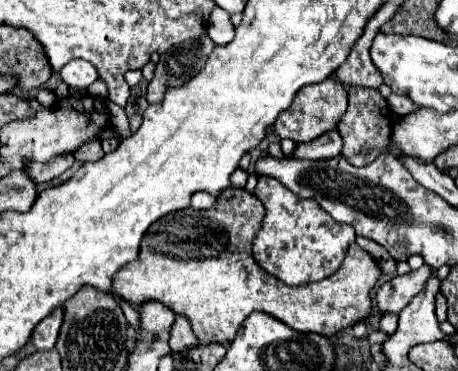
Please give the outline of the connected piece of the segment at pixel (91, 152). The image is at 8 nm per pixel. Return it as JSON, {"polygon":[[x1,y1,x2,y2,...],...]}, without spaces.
{"polygon":[[94,138,92,142,86,142,84,146,80,146,74,152,74,158,82,160,82,162,86,162,86,160,100,160,102,156,104,156,104,152,102,152,102,146,100,146,98,138]]}

